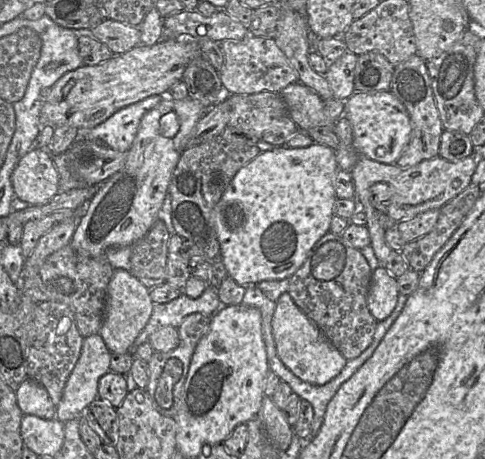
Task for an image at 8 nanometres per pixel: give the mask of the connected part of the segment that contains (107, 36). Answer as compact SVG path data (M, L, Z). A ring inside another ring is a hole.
M105 18L90 31L90 34L104 43L114 55L131 50L141 44L139 27Z

